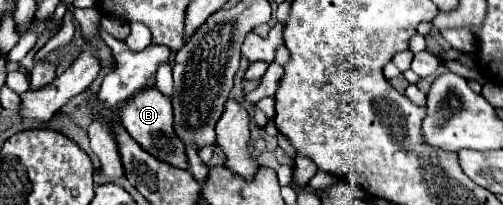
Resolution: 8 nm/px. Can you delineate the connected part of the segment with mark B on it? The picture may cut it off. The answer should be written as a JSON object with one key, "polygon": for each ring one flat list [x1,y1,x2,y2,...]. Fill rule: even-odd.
{"polygon":[[157,88,151,90,143,90,139,92,125,108,123,108,123,116,121,116,121,124,125,126,125,130,131,134,133,140,137,140,141,144,141,148,145,152,149,152,151,156,155,156,161,162,167,162,175,168,189,168,187,162,187,154,185,154,185,144,177,138,175,130,173,130,173,106,171,100,167,96,163,96]]}

